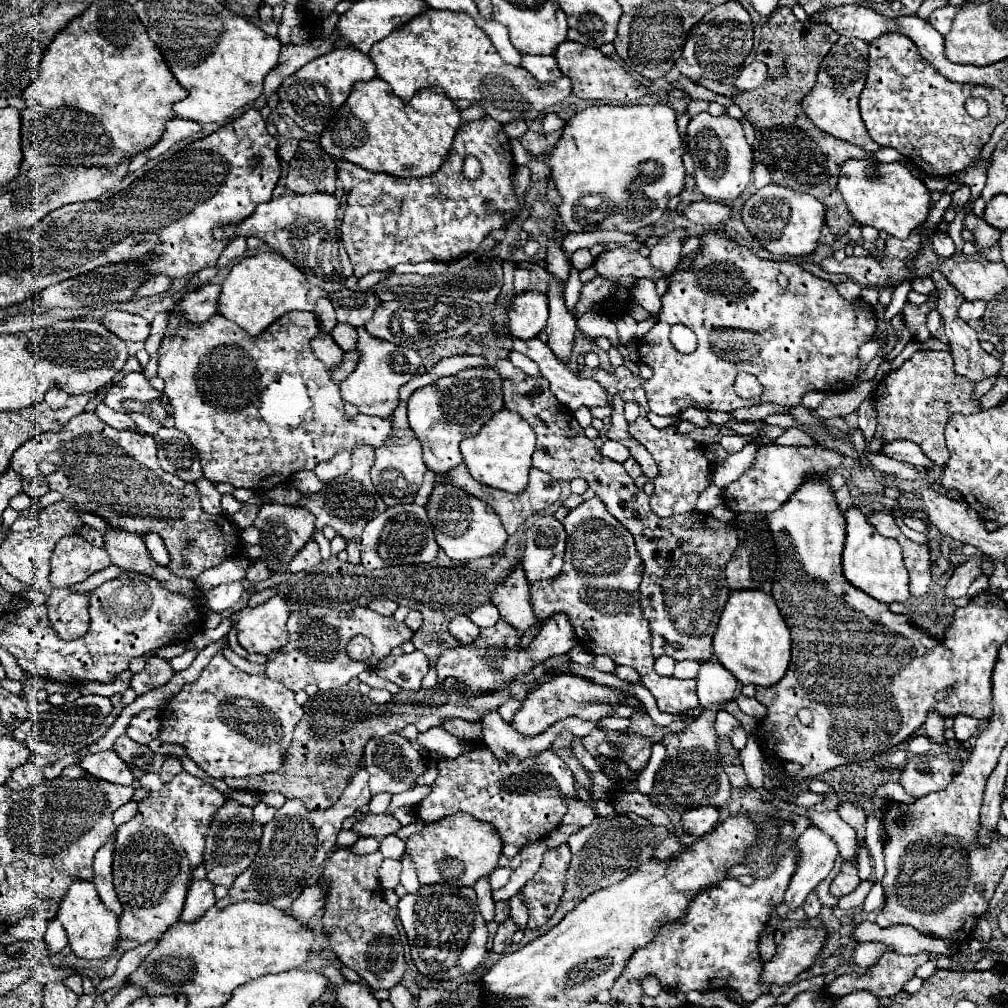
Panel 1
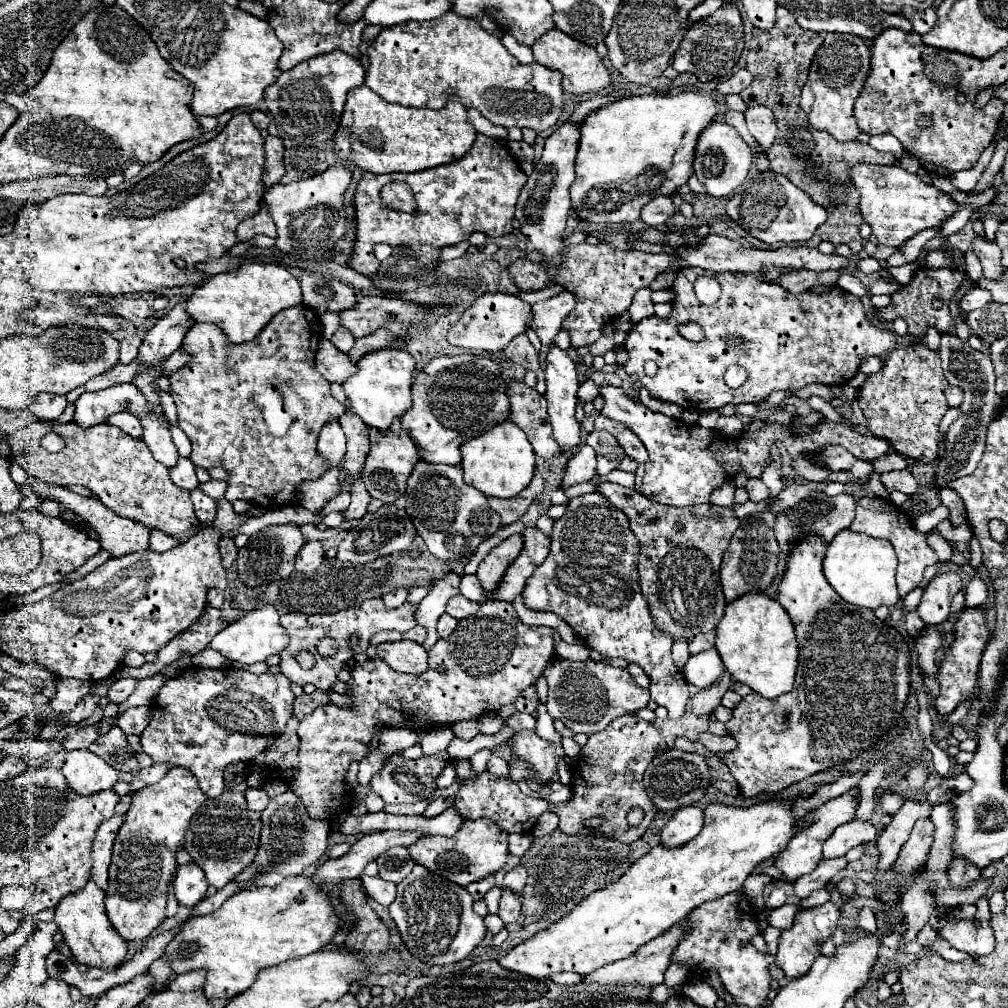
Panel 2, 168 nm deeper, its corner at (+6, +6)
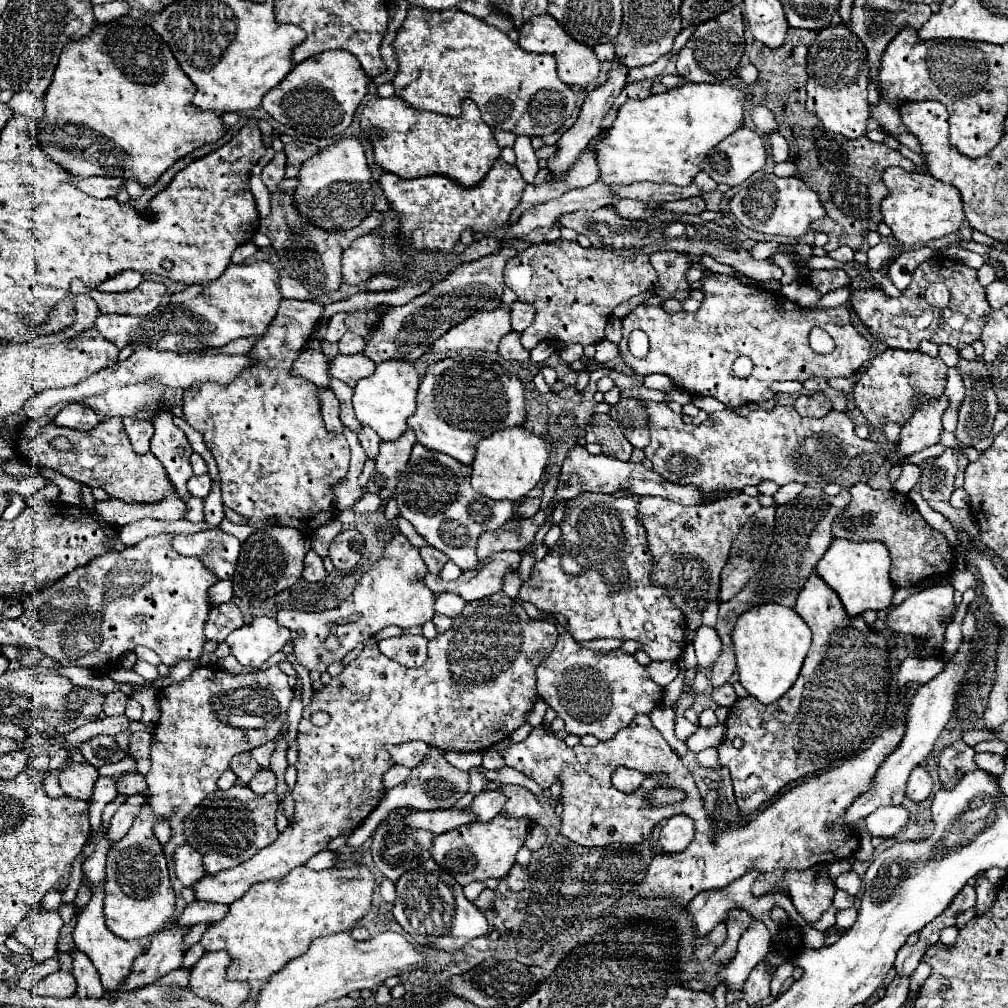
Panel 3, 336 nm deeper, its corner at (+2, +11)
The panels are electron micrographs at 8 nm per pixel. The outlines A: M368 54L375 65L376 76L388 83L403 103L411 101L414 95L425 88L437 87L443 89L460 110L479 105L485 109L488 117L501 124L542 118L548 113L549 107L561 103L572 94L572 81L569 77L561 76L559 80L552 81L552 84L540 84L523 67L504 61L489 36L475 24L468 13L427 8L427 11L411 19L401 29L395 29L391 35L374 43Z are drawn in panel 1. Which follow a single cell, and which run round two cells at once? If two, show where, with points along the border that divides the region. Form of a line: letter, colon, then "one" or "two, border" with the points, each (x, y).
A: one

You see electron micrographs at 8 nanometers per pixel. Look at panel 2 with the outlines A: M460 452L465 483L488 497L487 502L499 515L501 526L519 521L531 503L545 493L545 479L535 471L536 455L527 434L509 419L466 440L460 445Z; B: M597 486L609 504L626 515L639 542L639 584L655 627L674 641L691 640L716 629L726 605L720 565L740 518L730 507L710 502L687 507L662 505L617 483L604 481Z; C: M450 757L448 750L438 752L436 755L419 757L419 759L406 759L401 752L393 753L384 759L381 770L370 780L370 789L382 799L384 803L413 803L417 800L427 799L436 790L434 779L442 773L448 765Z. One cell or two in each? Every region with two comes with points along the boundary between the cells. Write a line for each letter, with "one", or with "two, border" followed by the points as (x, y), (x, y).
A: two, border (535, 471), (528, 485), (512, 497), (488, 497)
B: one
C: one

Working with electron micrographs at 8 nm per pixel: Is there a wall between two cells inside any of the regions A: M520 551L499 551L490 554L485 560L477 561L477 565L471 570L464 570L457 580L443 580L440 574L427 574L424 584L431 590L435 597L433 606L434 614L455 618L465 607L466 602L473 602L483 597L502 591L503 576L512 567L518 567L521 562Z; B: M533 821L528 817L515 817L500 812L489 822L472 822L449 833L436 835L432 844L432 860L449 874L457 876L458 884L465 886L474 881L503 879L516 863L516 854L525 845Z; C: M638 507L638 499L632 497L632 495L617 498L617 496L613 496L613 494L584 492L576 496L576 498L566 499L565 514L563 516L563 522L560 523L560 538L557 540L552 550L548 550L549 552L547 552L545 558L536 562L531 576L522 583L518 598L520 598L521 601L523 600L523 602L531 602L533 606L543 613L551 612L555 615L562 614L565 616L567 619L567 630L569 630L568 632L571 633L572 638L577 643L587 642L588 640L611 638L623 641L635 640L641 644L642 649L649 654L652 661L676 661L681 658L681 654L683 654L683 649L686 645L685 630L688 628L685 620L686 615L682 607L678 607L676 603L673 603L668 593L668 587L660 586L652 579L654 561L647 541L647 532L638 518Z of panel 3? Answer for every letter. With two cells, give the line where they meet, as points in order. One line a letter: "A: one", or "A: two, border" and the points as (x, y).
A: two, border (436, 596), (439, 593), (448, 591), (462, 597), (465, 602)
B: one
C: one

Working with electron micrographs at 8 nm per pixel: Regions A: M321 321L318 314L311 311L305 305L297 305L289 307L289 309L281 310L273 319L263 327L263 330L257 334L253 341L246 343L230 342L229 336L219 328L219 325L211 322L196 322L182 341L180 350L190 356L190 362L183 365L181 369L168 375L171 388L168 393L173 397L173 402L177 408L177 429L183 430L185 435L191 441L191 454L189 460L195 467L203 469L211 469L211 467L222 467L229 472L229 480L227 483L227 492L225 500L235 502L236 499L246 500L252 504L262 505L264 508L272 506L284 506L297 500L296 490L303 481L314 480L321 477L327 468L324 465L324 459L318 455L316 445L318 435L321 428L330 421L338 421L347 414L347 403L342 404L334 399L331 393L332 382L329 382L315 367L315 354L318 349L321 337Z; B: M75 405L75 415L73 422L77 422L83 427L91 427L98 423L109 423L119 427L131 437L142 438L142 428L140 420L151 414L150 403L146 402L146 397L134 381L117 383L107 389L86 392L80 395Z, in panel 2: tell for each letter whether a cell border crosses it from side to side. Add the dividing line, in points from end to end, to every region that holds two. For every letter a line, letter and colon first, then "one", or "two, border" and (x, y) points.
A: one
B: two, border (139, 420), (129, 412), (120, 411), (113, 412), (106, 421)

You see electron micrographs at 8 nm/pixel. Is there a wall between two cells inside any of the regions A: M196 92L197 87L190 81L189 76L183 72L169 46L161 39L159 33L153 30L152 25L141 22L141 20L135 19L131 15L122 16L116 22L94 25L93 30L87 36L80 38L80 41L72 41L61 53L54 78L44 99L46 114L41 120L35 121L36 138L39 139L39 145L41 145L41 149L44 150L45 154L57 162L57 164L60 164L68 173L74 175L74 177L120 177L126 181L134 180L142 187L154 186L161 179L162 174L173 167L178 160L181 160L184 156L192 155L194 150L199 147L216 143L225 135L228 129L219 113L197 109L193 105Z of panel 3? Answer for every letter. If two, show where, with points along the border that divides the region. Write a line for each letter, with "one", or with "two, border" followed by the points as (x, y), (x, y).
A: one

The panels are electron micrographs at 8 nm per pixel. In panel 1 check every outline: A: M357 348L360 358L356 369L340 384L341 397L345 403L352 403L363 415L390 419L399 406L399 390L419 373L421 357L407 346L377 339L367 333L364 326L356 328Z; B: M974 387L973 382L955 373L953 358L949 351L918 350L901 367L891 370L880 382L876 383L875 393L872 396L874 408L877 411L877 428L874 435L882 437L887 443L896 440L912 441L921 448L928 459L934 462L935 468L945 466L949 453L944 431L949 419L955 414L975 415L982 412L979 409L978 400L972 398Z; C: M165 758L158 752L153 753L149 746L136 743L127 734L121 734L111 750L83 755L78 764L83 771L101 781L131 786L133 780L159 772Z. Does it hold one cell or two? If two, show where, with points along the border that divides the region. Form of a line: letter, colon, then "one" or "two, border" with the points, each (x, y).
A: one
B: one
C: two, border (111, 751), (125, 763), (135, 778)

